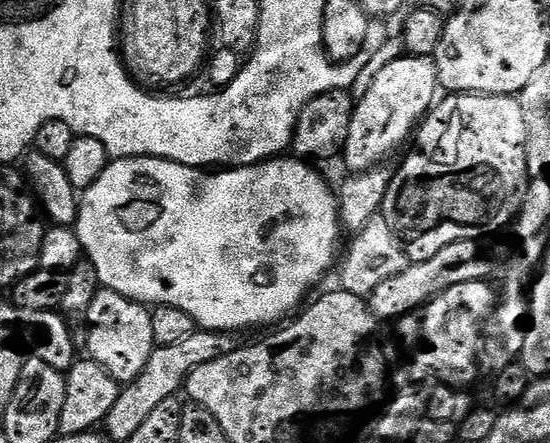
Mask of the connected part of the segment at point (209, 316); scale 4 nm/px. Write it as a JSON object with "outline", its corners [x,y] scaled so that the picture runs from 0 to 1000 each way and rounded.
{"outline":[[[227,352],[205,359],[193,375],[193,384],[185,384],[185,402],[178,402],[171,420],[164,420],[149,436],[149,449],[142,460],[135,512],[153,558],[158,594],[171,600],[187,648],[238,677],[249,677],[253,686],[264,691],[300,686],[316,691],[324,700],[338,700],[338,709],[353,718],[358,743],[373,740],[384,749],[433,754],[436,745],[447,740],[469,740],[502,729],[507,734],[522,725],[562,675],[560,657],[595,619],[604,594],[605,600],[613,594],[622,569],[622,551],[618,560],[622,508],[613,436],[589,409],[587,393],[573,388],[567,381],[573,377],[565,368],[544,357],[516,359],[524,357],[496,357],[476,361],[469,370],[416,375],[405,384],[380,388],[315,361],[296,361],[285,352]]]}

